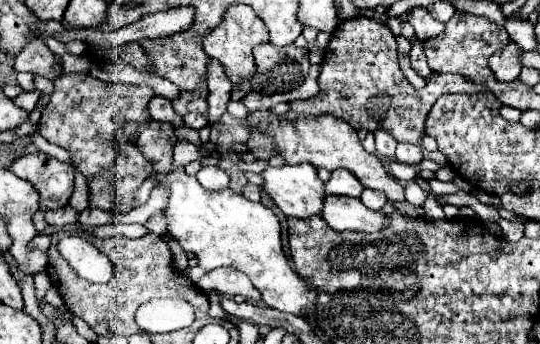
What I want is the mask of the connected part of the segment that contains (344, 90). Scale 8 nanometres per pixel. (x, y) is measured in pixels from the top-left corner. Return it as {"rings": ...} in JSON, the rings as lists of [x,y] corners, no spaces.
{"rings":[[[352,17],[340,23],[324,51],[324,61],[318,75],[320,91],[312,99],[290,101],[290,111],[284,113],[286,119],[294,121],[298,117],[316,117],[320,113],[336,115],[348,121],[354,129],[384,129],[398,143],[420,143],[426,135],[426,115],[434,101],[448,93],[484,93],[484,87],[474,87],[466,83],[460,75],[438,75],[428,77],[424,89],[414,89],[402,75],[396,61],[396,37],[390,27],[378,19]]]}

